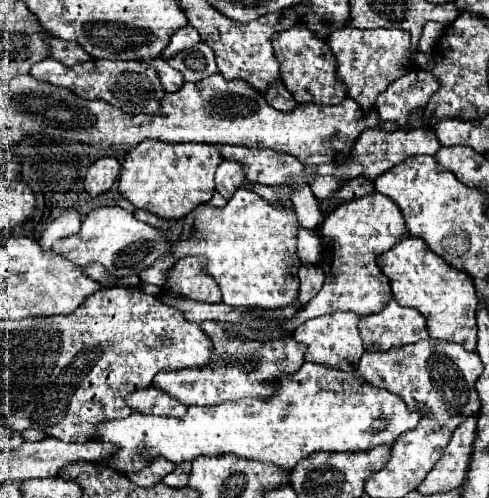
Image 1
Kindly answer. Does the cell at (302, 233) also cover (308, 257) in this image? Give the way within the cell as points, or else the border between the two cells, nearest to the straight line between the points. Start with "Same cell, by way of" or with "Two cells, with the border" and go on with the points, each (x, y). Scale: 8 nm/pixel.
Same cell, by way of (309, 246)

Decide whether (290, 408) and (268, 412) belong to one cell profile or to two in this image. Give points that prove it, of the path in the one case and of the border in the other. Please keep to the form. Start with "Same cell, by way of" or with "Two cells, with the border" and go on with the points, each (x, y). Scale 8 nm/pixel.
Same cell, by way of (280, 411)

